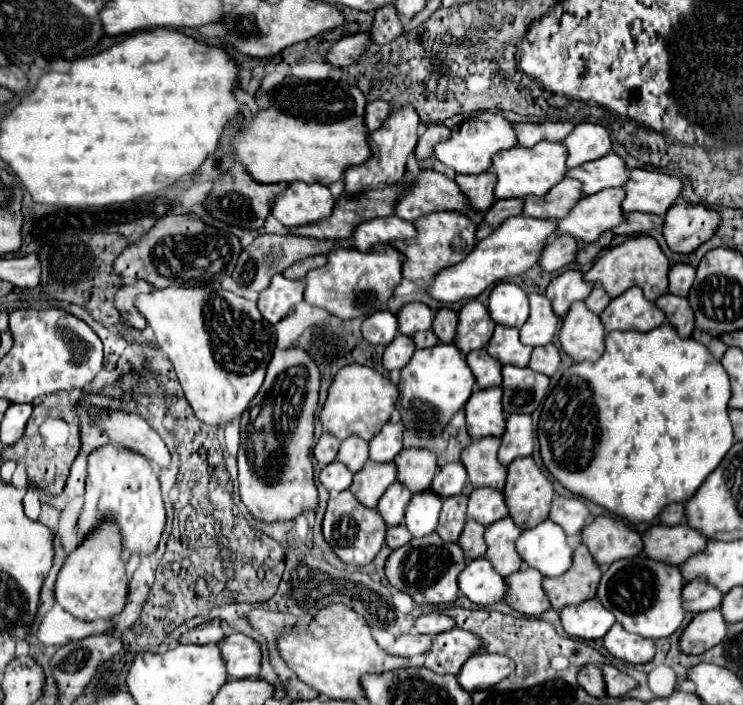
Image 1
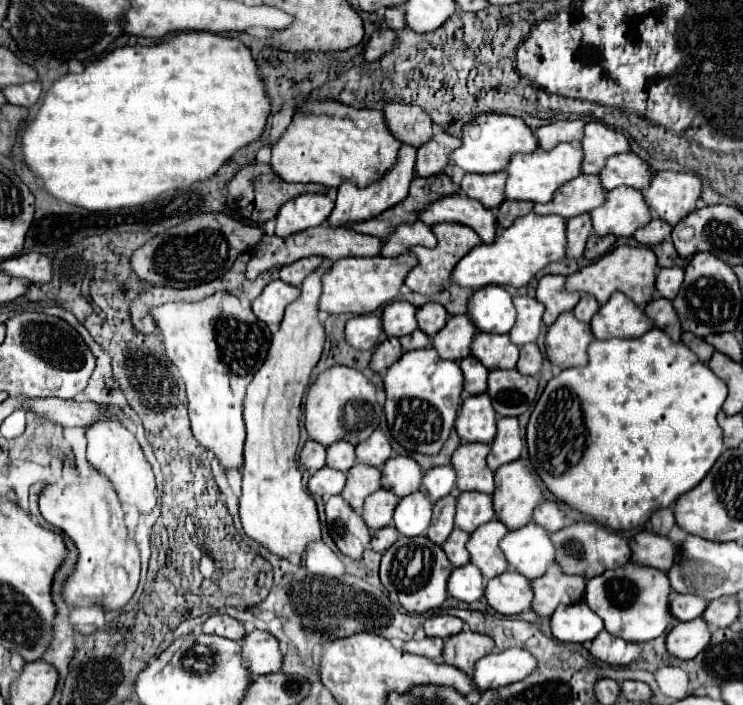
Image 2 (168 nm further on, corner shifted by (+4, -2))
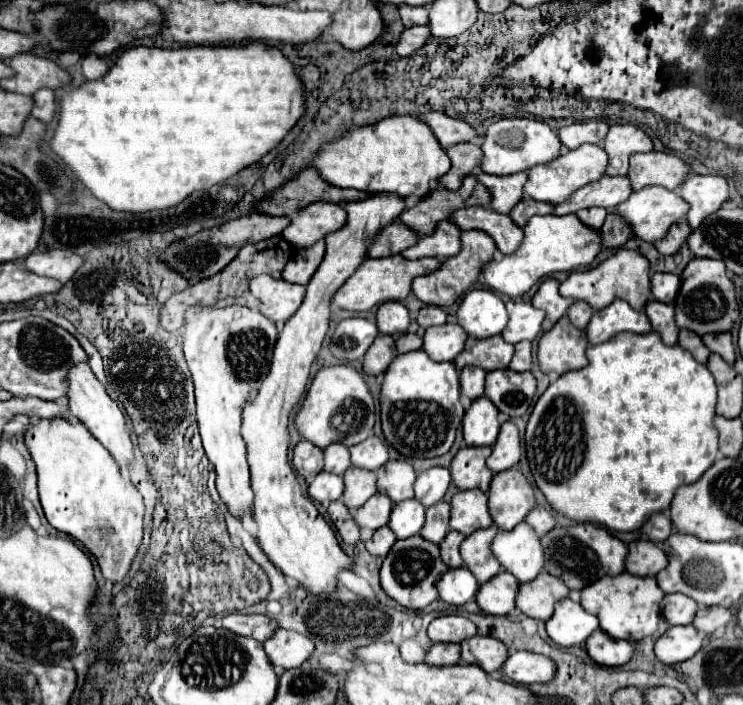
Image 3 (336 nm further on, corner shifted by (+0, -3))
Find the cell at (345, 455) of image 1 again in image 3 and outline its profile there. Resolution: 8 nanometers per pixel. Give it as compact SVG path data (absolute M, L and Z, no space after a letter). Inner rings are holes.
M336 442L324 448L324 470L332 474L344 474L350 468L350 452L344 444Z

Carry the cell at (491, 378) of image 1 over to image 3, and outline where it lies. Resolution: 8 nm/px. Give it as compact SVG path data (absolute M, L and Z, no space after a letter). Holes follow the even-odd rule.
M466 366L460 372L462 394L466 394L470 400L484 396L484 378L486 378L486 370L482 370L478 366Z

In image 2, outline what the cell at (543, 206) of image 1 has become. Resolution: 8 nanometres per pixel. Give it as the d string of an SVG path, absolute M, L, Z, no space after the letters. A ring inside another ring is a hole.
M580 175L568 183L564 183L556 193L554 199L544 205L534 205L534 213L538 215L562 215L570 219L580 213L588 213L600 207L606 201L606 189L598 175Z

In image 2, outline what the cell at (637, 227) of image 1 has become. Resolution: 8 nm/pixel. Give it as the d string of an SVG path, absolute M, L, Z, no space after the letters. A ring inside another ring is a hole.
M654 217L646 227L634 233L634 239L640 241L642 245L656 245L656 243L662 243L670 233L672 233L672 225Z

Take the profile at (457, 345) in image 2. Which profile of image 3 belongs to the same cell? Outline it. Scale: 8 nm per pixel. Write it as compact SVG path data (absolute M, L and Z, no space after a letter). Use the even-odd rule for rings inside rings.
M446 322L442 326L432 326L424 334L424 350L436 362L452 362L464 350L468 334L458 328L458 324Z

